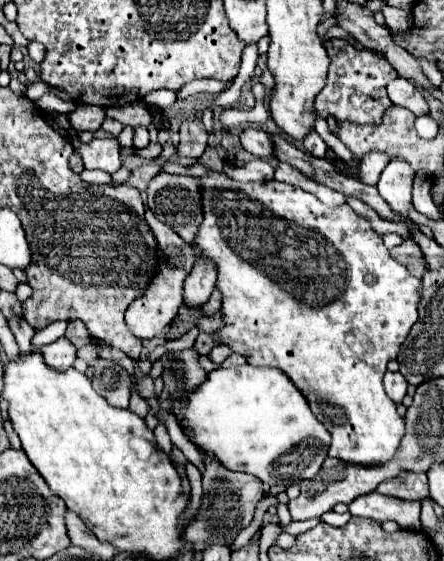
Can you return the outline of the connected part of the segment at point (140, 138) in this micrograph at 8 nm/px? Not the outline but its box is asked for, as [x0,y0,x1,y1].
[133,126,150,148]

